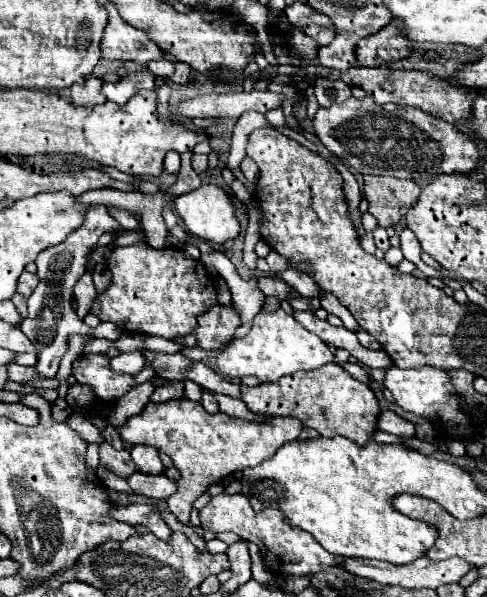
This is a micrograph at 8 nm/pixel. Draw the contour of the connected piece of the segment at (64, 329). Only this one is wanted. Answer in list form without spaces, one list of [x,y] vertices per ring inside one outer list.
[[[100,204],[100,206],[92,206],[84,218],[84,224],[76,230],[76,234],[70,234],[70,238],[66,238],[66,242],[46,248],[38,254],[36,258],[36,266],[38,266],[38,278],[40,284],[36,286],[36,290],[30,294],[28,298],[28,318],[24,318],[24,322],[20,324],[22,332],[30,338],[30,342],[36,346],[38,350],[38,362],[36,362],[36,370],[38,370],[38,378],[50,378],[56,376],[58,366],[62,356],[68,350],[68,338],[72,334],[82,334],[82,336],[92,336],[92,338],[106,338],[106,340],[118,340],[122,330],[118,330],[118,326],[114,324],[98,324],[96,328],[86,326],[74,306],[72,306],[72,288],[74,284],[82,278],[82,274],[86,272],[86,262],[88,262],[88,254],[96,248],[98,238],[108,232],[108,230],[116,230],[122,232],[120,224],[108,214],[108,210]]]

